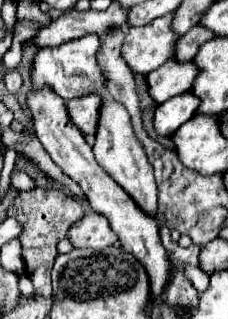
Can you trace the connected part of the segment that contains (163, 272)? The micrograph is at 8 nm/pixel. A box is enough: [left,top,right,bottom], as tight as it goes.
[26,86,170,300]

